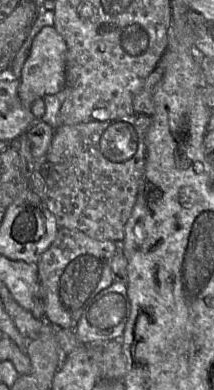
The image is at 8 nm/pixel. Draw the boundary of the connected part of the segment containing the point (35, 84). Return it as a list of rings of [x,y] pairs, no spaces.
[[[45,26],[32,41],[30,53],[22,67],[18,96],[26,108],[38,98],[53,95],[65,87],[67,70],[67,44],[54,26]]]

